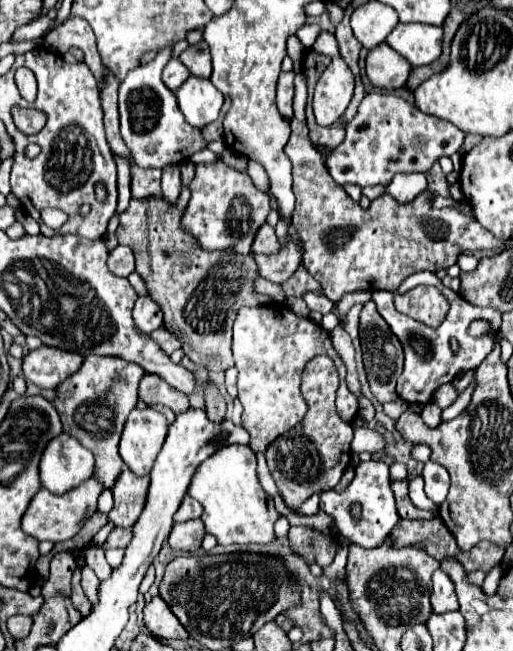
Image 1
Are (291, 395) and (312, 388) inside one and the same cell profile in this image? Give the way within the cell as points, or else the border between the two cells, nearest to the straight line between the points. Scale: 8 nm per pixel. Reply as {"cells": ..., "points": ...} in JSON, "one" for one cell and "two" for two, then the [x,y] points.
{"cells":"two","points":[[304,420],[308,404],[300,387],[302,374],[307,363],[310,361]]}

